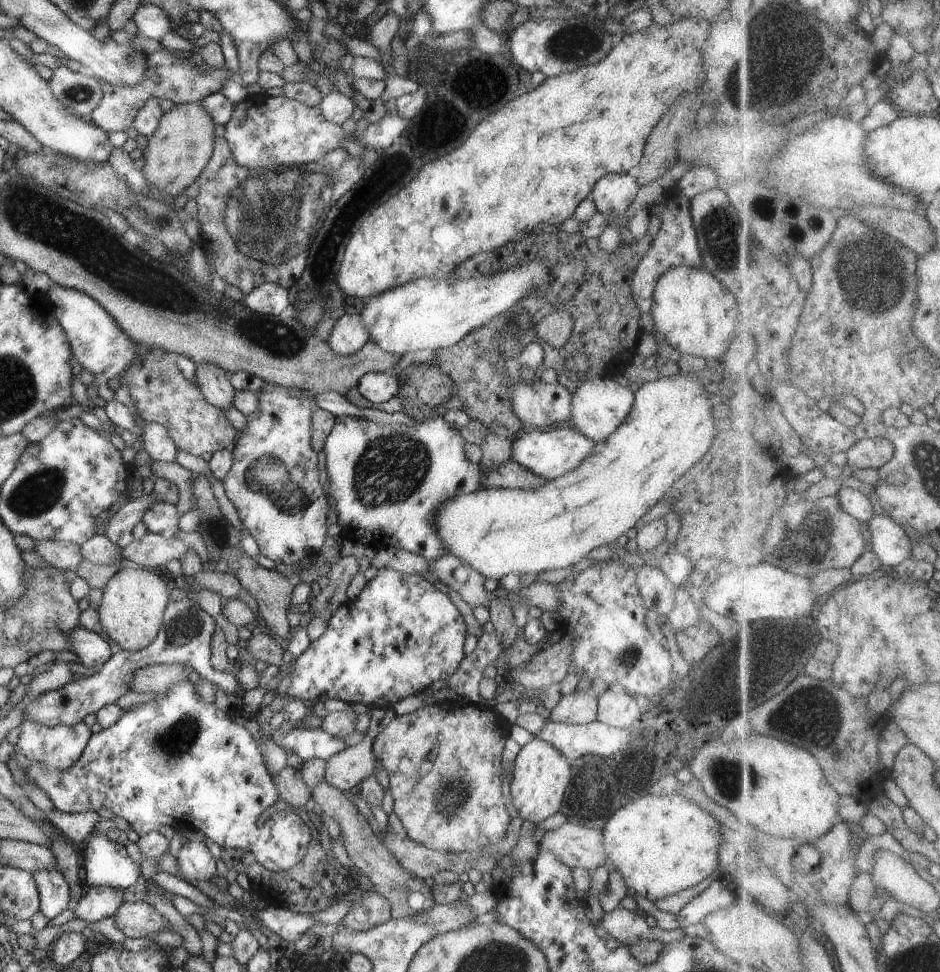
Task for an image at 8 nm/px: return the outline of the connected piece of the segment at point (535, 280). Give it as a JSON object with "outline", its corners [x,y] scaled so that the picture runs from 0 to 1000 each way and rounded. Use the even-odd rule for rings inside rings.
{"outline":[[[572,266],[543,274],[530,282],[507,280],[504,286],[447,285],[433,293],[387,308],[381,325],[385,327],[394,350],[400,351],[413,364],[428,366],[447,360],[464,361],[487,354],[499,342],[526,329],[526,325],[545,319],[566,298],[577,296],[583,290],[583,282],[583,272]]]}

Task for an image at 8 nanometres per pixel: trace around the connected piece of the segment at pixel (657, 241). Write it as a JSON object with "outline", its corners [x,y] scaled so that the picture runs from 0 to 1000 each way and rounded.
{"outline":[[[715,192],[705,200],[701,200],[698,204],[697,212],[704,212],[704,216],[700,218],[702,226],[704,226],[703,234],[696,245],[687,263],[683,263],[674,284],[672,284],[672,307],[679,319],[682,322],[691,321],[694,317],[694,300],[696,294],[700,290],[700,286],[711,278],[711,276],[719,276],[719,274],[728,274],[732,276],[747,275],[747,261],[745,261],[745,253],[743,253],[743,244],[740,243],[740,236],[736,230],[736,223],[734,222],[733,204],[726,202],[722,192]]]}

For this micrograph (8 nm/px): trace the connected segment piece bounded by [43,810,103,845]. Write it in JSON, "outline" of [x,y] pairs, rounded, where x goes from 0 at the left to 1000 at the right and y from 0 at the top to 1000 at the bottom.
{"outline":[[[61,833],[46,835],[47,842],[53,844],[57,850],[79,868],[90,866],[99,856],[104,844],[109,844],[104,836],[94,834],[89,836],[67,836]]]}

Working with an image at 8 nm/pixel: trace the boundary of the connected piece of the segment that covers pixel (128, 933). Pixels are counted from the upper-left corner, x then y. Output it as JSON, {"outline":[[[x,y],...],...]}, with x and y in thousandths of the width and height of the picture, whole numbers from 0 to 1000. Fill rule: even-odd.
{"outline":[[[154,927],[132,928],[120,943],[132,964],[164,966],[169,960],[181,957],[179,947]]]}

